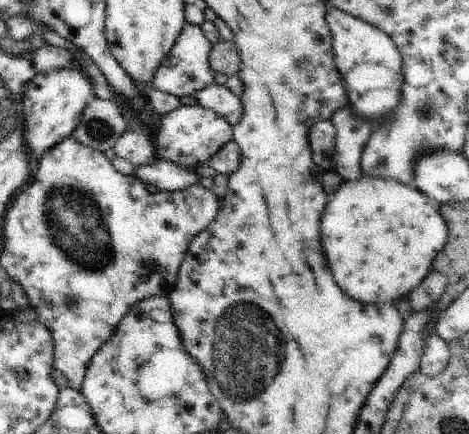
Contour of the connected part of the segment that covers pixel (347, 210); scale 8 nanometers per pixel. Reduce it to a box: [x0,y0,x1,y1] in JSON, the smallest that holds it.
[321,177,449,305]

